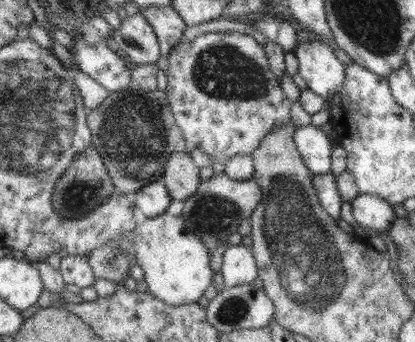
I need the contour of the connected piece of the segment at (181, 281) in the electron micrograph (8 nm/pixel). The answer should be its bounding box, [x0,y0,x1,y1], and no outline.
[133,211,212,305]

